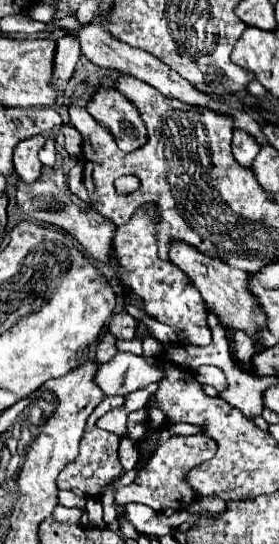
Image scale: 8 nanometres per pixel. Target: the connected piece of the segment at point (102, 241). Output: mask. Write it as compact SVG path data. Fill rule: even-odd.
M62 170L42 172L38 182L34 182L34 184L26 184L26 182L18 180L16 190L18 190L18 206L22 208L24 214L28 214L32 220L40 220L44 224L50 224L50 226L56 226L56 228L68 232L84 246L84 250L88 254L92 254L98 262L108 264L110 238L114 236L116 228L112 228L110 222L106 222L106 218L102 218L100 214L94 214L94 210L90 206L82 206L82 202L78 202L78 198L74 198L74 194L70 194L70 190L66 186L66 174Z

